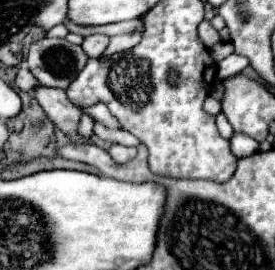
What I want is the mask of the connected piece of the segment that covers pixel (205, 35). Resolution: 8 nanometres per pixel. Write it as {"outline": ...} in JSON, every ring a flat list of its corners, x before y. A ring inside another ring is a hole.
{"outline":[[201,21,201,25,199,25,199,39,201,39,207,47,213,47,215,43,221,41,219,31,215,31,209,21]]}

